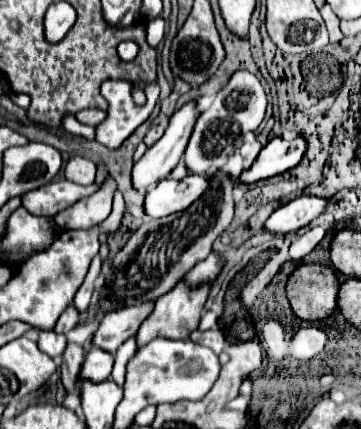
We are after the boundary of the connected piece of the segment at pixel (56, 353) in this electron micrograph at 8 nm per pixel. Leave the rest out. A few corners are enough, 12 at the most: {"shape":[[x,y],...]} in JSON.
{"shape":[[39,331],[37,345],[53,359],[65,353],[67,337]]}

